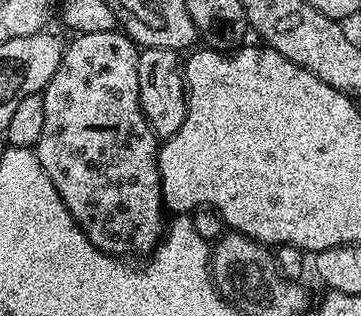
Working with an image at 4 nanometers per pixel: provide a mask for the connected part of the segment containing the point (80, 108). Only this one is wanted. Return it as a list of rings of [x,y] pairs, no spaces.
[[[122,31],[102,32],[101,34],[79,34],[74,37],[75,41],[66,45],[61,66],[53,74],[53,78],[43,89],[41,95],[45,102],[45,126],[41,129],[41,138],[34,146],[34,152],[45,170],[49,174],[49,182],[57,190],[57,194],[65,202],[71,217],[79,223],[79,229],[85,233],[93,246],[97,246],[102,252],[109,252],[113,256],[120,258],[130,257],[130,252],[144,252],[150,254],[155,251],[159,241],[165,235],[165,220],[163,224],[163,187],[161,186],[161,174],[159,173],[159,150],[160,141],[157,139],[155,131],[149,126],[145,114],[141,110],[139,101],[139,87],[137,86],[137,62],[139,61],[140,49],[134,40]]]

